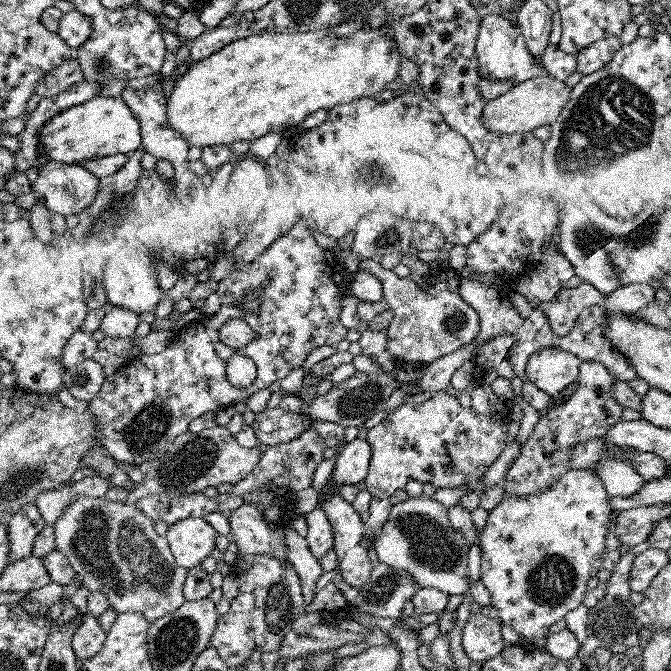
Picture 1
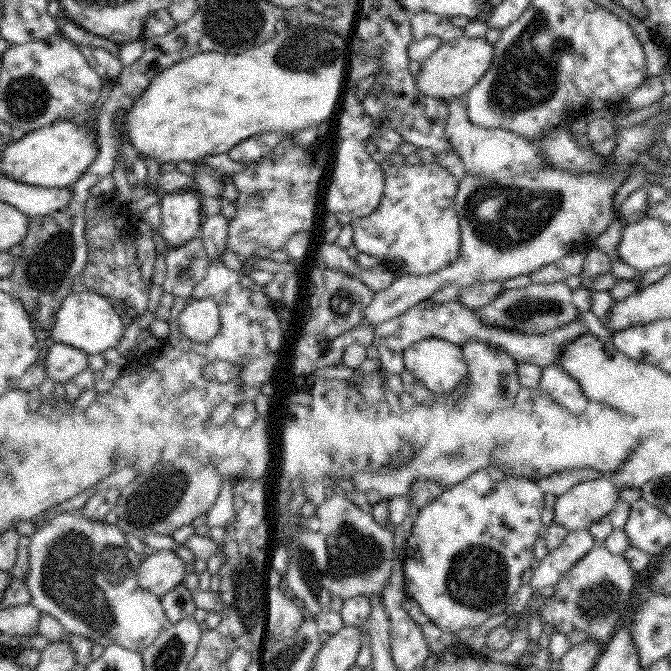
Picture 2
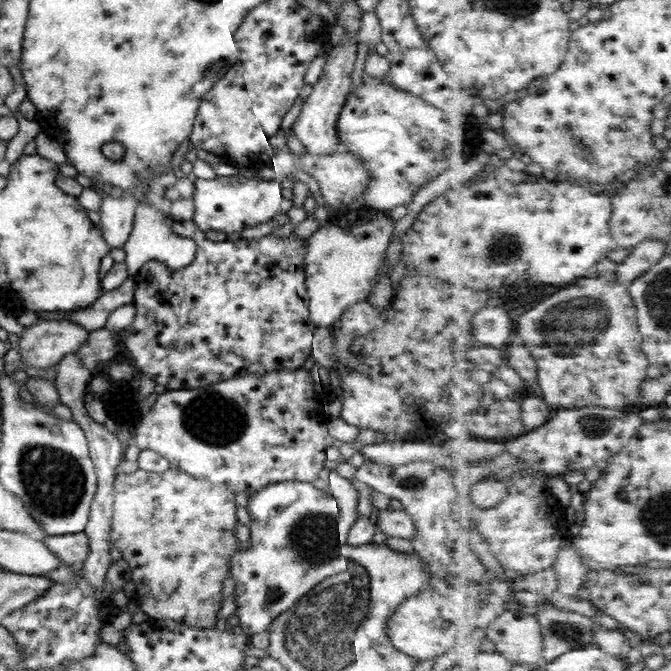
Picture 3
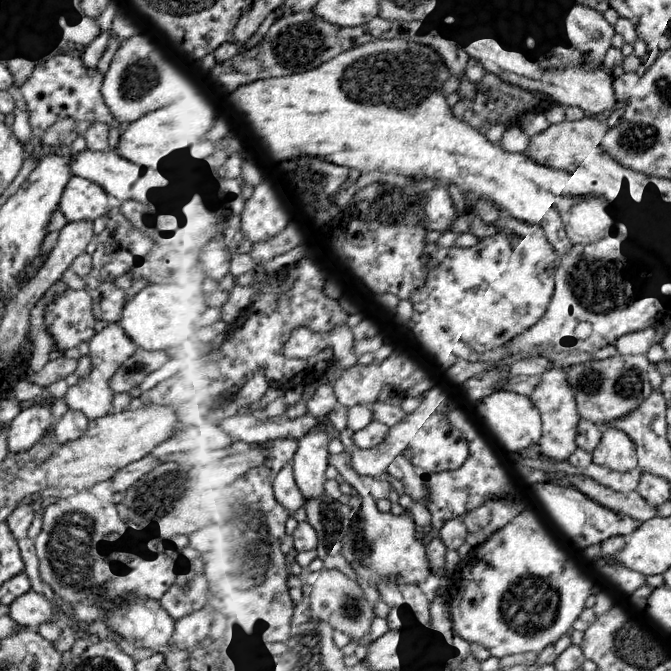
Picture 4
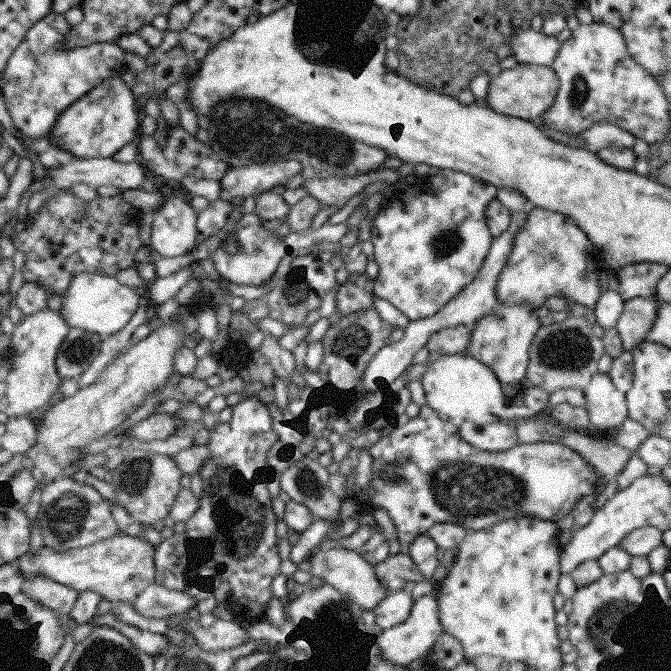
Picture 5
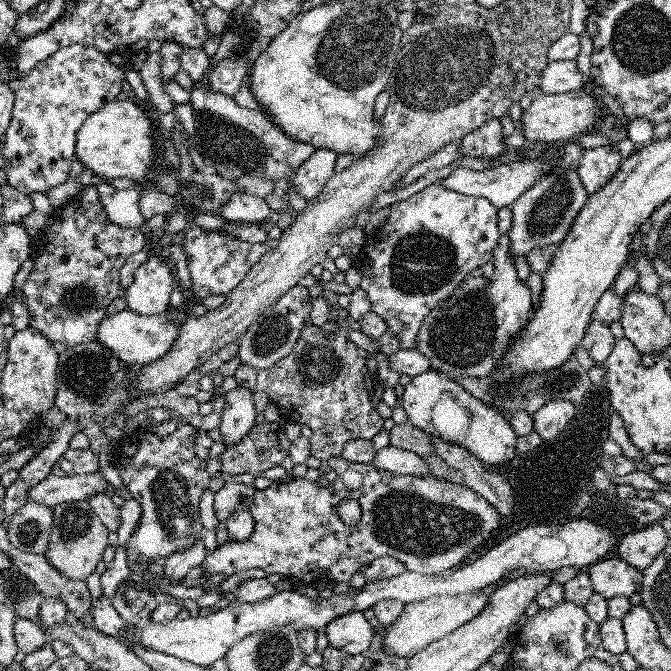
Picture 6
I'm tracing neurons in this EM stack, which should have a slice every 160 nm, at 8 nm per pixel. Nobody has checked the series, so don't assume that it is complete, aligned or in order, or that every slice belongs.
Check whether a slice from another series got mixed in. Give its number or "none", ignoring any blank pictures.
3

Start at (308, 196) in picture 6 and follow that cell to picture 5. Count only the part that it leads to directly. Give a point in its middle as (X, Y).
(239, 183)

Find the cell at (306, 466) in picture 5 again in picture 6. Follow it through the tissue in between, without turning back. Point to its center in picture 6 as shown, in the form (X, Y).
(229, 498)

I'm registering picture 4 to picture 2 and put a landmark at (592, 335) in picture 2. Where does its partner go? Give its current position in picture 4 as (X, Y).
(660, 409)

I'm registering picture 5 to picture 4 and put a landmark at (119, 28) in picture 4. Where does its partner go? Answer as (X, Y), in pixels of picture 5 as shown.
(9, 29)

